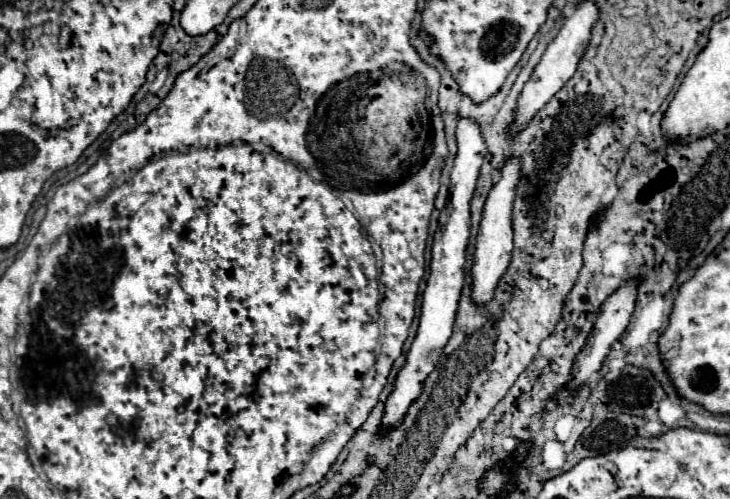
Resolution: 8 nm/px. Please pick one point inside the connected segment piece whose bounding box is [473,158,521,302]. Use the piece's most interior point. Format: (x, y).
(494, 244)

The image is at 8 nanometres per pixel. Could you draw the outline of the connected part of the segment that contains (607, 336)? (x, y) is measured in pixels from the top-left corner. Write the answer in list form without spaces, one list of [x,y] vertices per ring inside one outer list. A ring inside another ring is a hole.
[[[639,278],[637,280],[629,280],[625,282],[617,292],[613,292],[601,306],[599,310],[599,318],[593,326],[593,332],[589,334],[587,338],[587,344],[585,348],[577,354],[577,360],[575,360],[575,366],[573,366],[573,382],[571,382],[571,388],[577,390],[579,386],[583,386],[587,382],[587,378],[595,372],[599,372],[599,368],[603,366],[603,360],[605,356],[609,354],[611,346],[619,340],[619,336],[625,332],[629,320],[631,320],[631,314],[633,314],[633,308],[635,308],[635,298],[637,298],[637,286],[639,286]]]

